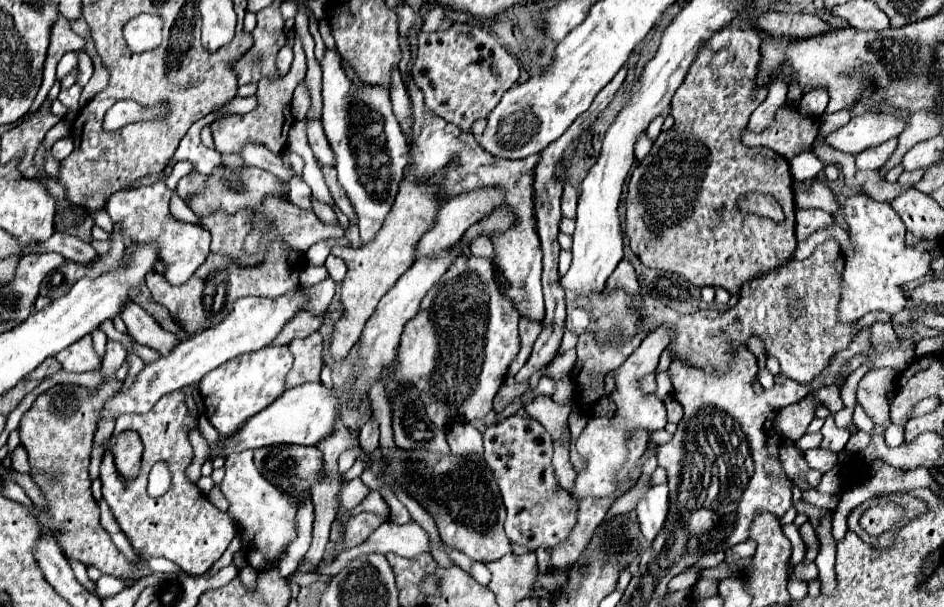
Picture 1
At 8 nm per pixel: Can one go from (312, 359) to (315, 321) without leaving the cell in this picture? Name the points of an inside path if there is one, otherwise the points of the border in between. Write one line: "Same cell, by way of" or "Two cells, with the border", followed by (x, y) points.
Two cells, with the border (289, 344), (293, 342), (293, 340), (296, 340), (297, 338), (303, 339), (304, 337), (308, 337), (308, 335), (313, 335), (314, 333), (320, 332)

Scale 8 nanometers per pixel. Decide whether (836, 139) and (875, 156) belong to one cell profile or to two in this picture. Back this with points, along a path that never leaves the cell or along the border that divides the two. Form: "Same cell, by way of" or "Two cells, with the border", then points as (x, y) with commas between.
Two cells, with the border (855, 156), (858, 153), (862, 153), (862, 151), (866, 151), (866, 149), (870, 149), (870, 147), (877, 147), (885, 143), (888, 139), (897, 138)

